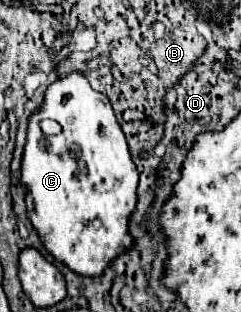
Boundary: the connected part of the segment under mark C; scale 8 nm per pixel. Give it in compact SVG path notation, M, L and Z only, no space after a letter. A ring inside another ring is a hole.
M73 72L67 78L53 82L45 92L43 108L31 116L21 164L21 184L27 190L25 200L29 220L37 230L45 250L75 274L97 278L105 272L105 268L111 266L111 262L119 254L133 250L135 240L129 234L129 220L137 206L139 172L129 154L125 134L115 120L111 102L105 94L93 90L83 74ZM43 118L59 122L63 128L61 134L45 136L39 126Z

